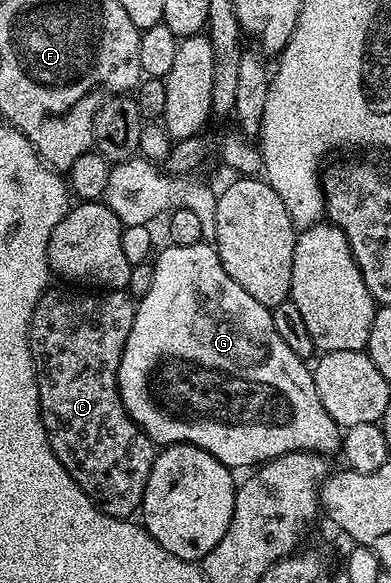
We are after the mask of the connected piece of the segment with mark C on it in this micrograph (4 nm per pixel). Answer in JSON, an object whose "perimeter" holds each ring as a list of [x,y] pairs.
{"perimeter":[[[72,289],[76,291],[68,291],[65,295],[60,291],[52,290],[45,290],[44,296],[38,301],[38,305],[32,314],[32,324],[28,326],[28,344],[32,350],[32,361],[36,364],[36,384],[38,385],[38,397],[40,398],[40,416],[48,434],[48,444],[54,449],[58,461],[62,461],[66,473],[70,473],[73,481],[91,497],[93,503],[101,511],[105,511],[107,515],[114,516],[115,519],[126,519],[135,516],[135,511],[137,514],[141,510],[146,481],[150,477],[150,469],[154,465],[158,454],[157,448],[154,446],[150,436],[128,415],[128,411],[124,408],[124,402],[120,399],[120,390],[118,389],[118,365],[122,361],[122,353],[126,349],[126,341],[130,337],[130,329],[134,325],[136,303],[132,295],[124,289],[104,289],[99,293],[92,293],[96,295],[87,295],[84,292],[87,290],[84,289]]]}

